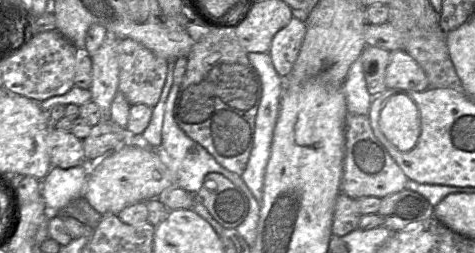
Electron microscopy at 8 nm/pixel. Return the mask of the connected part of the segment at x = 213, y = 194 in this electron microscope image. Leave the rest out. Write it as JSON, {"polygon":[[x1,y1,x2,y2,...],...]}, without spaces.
{"polygon":[[220,173,207,174,194,196,227,229,239,226,249,212,248,206,251,206,246,194]]}

